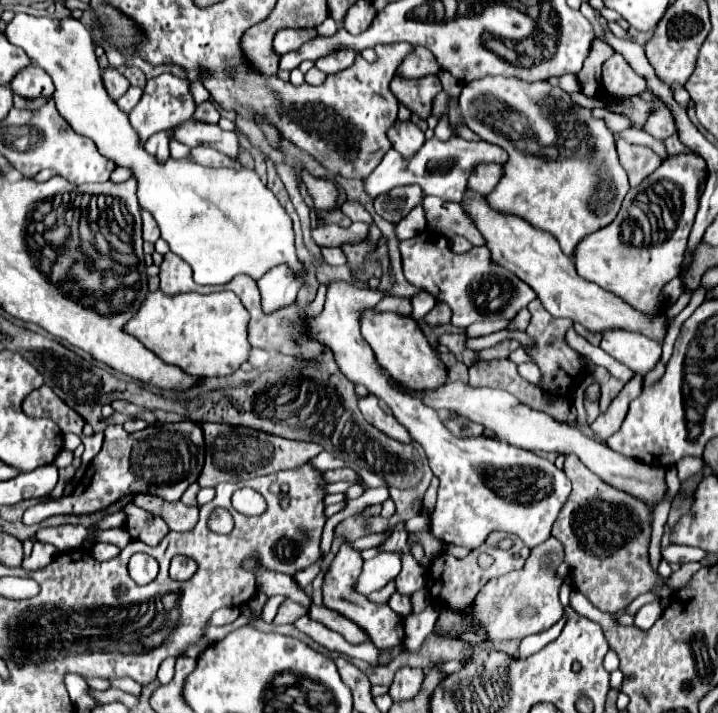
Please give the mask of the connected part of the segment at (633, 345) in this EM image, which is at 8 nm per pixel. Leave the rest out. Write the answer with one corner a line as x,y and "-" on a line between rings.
603,330
601,348
633,372
647,374
661,358
661,342
631,330

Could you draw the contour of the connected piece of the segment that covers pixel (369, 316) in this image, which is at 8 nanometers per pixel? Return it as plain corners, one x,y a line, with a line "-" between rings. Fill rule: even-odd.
369,308
361,314
361,334
375,352
379,366
403,388
411,392
423,392
429,388
439,388
447,382
445,364
429,346
419,324
411,316
401,316
395,312
375,312

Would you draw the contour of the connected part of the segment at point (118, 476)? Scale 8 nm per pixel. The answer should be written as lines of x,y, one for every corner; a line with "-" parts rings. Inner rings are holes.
109,424
105,430
105,442
101,452
95,456
95,460
91,460
85,476
79,480
73,492
59,498
57,502
39,502
25,512
23,522
39,524
41,520
55,514
91,514
107,508
109,504
131,492
149,492
167,502
175,502
183,496
189,484
197,482
203,468
203,458
205,442
199,424
157,424
133,434
125,432
121,424

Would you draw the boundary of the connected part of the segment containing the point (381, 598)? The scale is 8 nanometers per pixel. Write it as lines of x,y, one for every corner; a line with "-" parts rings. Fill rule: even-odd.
389,582
389,584
387,584
387,586
383,586
379,592
373,592
373,594
369,594
367,598
369,598
371,602
381,602
381,604
387,604
393,592
395,592
395,584
393,584
393,582

